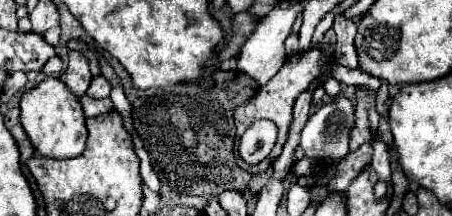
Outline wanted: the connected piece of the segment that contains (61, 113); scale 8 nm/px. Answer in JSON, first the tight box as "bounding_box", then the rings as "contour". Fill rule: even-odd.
{"bounding_box":[20,78,88,160],"contour":[[[44,78],[38,86],[26,90],[20,98],[20,124],[38,156],[62,160],[82,154],[88,138],[84,122],[86,118],[78,98],[74,98],[58,78]]]}

